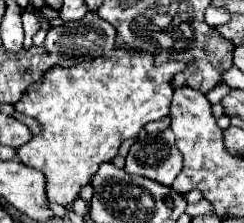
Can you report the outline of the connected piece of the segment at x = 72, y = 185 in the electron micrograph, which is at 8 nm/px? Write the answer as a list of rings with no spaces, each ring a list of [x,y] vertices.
[[[114,47],[104,57],[92,59],[88,63],[78,63],[74,67],[54,67],[44,75],[42,83],[32,85],[32,89],[24,93],[22,101],[16,103],[16,111],[38,119],[42,123],[42,133],[34,135],[26,145],[22,145],[18,149],[18,157],[24,165],[40,169],[46,175],[48,201],[68,207],[78,197],[80,187],[90,183],[96,169],[118,155],[118,149],[126,139],[138,137],[148,121],[168,117],[174,93],[172,79],[176,73],[184,71],[184,67],[184,63],[156,65],[152,53]]]

